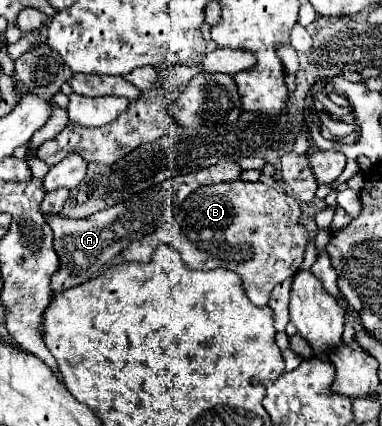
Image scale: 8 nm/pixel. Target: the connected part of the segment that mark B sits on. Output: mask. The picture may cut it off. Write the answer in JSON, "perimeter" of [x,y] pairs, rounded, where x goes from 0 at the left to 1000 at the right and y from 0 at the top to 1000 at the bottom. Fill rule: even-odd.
{"perimeter":[[[599,425],[505,448],[474,500],[427,523],[395,552],[348,566],[322,585],[338,617],[390,617],[411,575],[437,570],[474,594],[495,631],[589,627],[636,655],[647,697],[662,716],[699,716],[725,664],[762,655],[793,617],[804,575],[804,533],[788,523],[783,472],[683,425]]]}

